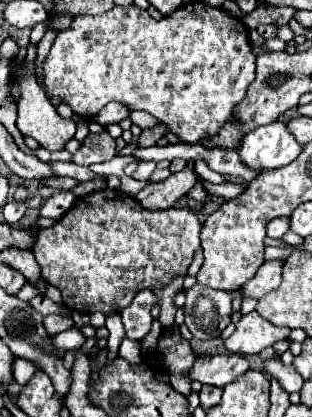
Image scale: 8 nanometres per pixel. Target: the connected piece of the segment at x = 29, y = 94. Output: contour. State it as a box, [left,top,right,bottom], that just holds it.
[17,74,75,152]

